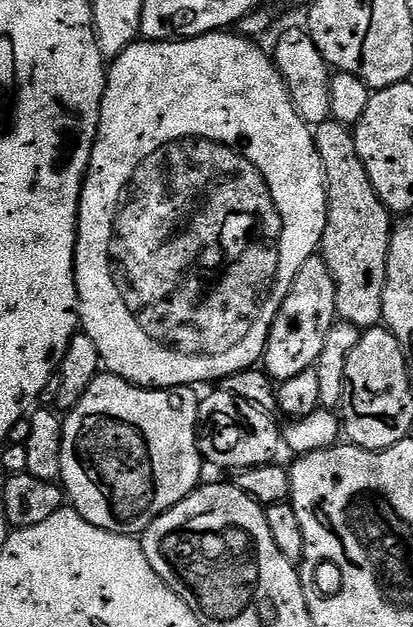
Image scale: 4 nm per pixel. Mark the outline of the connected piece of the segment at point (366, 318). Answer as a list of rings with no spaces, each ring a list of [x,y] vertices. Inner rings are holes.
[[[330,119],[315,125],[314,135],[328,187],[328,217],[319,251],[334,278],[336,315],[362,330],[375,328],[384,319],[388,244],[392,241],[394,220],[378,198],[362,158],[358,158],[356,138],[349,125]]]

